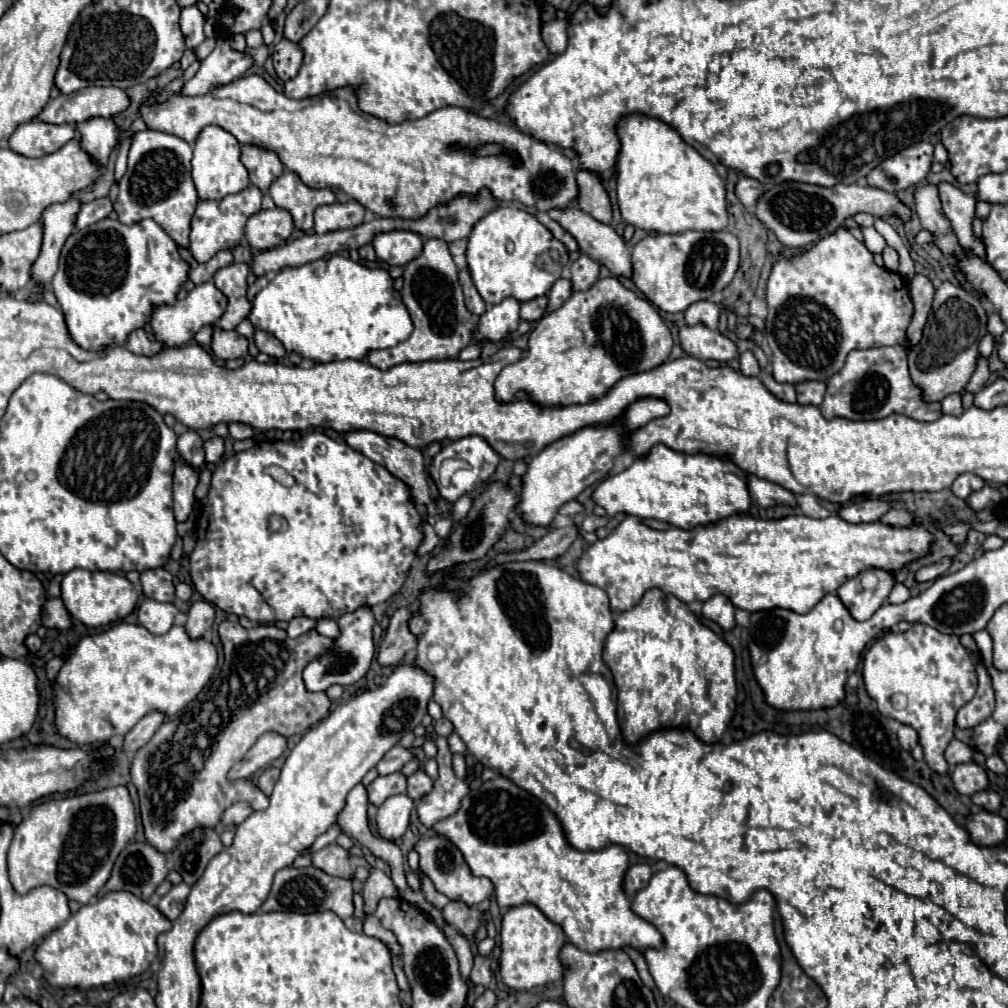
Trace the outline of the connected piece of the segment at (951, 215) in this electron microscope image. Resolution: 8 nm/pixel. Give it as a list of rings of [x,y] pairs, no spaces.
[[[940,183],[938,191],[940,191],[942,209],[944,209],[946,217],[950,219],[960,245],[964,249],[968,249],[970,253],[978,255],[982,261],[986,261],[984,241],[982,241],[982,237],[976,237],[974,229],[972,229],[972,221],[974,221],[974,213],[976,213],[976,197],[962,193],[958,187],[954,187],[950,183]]]

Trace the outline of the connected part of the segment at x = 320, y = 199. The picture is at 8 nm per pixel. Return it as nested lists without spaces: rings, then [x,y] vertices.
[[[292,171],[282,173],[270,185],[268,193],[274,199],[276,207],[286,209],[292,215],[294,225],[300,231],[312,229],[312,215],[314,215],[316,207],[336,201],[336,197],[330,189],[312,189],[312,187],[304,185],[300,181],[300,177],[296,177],[296,173],[292,173]]]

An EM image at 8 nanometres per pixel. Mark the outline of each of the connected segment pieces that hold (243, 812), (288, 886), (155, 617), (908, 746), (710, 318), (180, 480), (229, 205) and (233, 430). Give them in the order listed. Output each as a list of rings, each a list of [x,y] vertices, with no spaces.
[[[234,803],[234,805],[230,805],[224,811],[222,825],[234,825],[234,827],[238,827],[250,813],[254,813],[254,809],[248,803]]]
[[[286,867],[274,875],[272,891],[270,891],[268,899],[264,901],[264,905],[260,907],[260,911],[262,913],[268,913],[268,911],[292,911],[292,913],[334,911],[340,919],[346,921],[354,913],[352,895],[354,895],[354,891],[352,891],[352,883],[348,879],[330,877],[322,869],[316,869],[316,867],[300,867],[300,869]]]
[[[144,599],[138,607],[138,621],[144,625],[150,633],[162,635],[174,625],[174,615],[178,609],[172,603],[160,603],[154,599]]]
[[[900,725],[898,729],[898,741],[906,751],[912,751],[918,745],[918,733],[910,725]]]
[[[696,301],[686,309],[686,325],[706,325],[710,329],[718,327],[718,317],[720,317],[720,305],[712,301]]]
[[[176,461],[176,471],[173,475],[173,513],[176,521],[186,521],[192,513],[196,483],[198,471],[182,461]]]
[[[254,185],[236,195],[228,195],[220,201],[200,201],[192,219],[192,233],[190,233],[192,257],[198,263],[204,263],[210,261],[222,249],[234,249],[244,237],[244,225],[248,217],[260,211],[260,203],[262,203],[262,191]]]
[[[228,425],[228,433],[234,437],[234,439],[248,439],[254,435],[254,429],[250,425]]]

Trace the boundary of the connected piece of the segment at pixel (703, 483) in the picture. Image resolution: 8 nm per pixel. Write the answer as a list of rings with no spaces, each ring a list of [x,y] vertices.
[[[656,445],[646,457],[636,459],[622,473],[604,479],[594,491],[594,501],[596,505],[604,507],[610,517],[614,517],[616,513],[630,513],[640,519],[658,519],[680,529],[692,529],[696,525],[706,525],[724,519],[728,515],[746,513],[752,503],[746,483],[748,483],[748,473],[744,473],[736,463],[728,461],[728,457],[716,457],[706,453],[682,453],[666,445]]]

